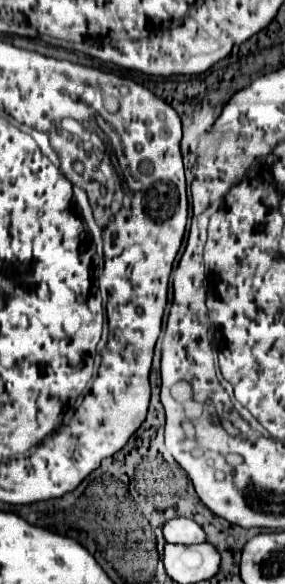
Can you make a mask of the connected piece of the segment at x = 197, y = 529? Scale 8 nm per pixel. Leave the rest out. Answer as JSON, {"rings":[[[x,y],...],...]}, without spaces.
{"rings":[[[180,517],[180,519],[172,519],[168,521],[164,527],[164,537],[168,543],[204,543],[206,541],[206,533],[202,531],[202,527],[198,523],[194,523],[192,519]]]}

